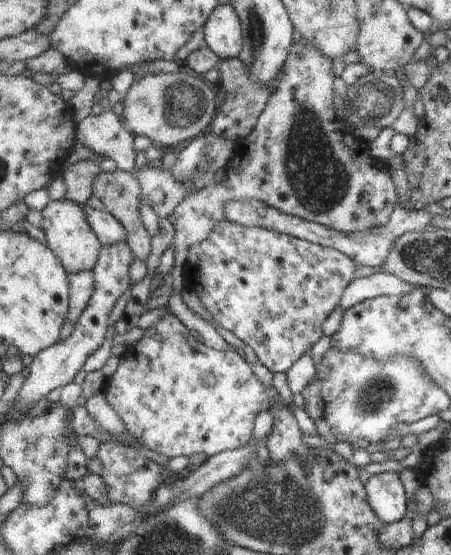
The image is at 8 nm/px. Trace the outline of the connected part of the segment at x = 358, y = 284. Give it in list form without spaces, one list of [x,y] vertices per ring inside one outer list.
[[[376,271],[366,277],[353,278],[343,290],[338,305],[339,309],[346,310],[366,299],[405,295],[417,288],[427,294],[428,288],[426,287],[417,287],[417,285],[397,279],[395,275]]]

